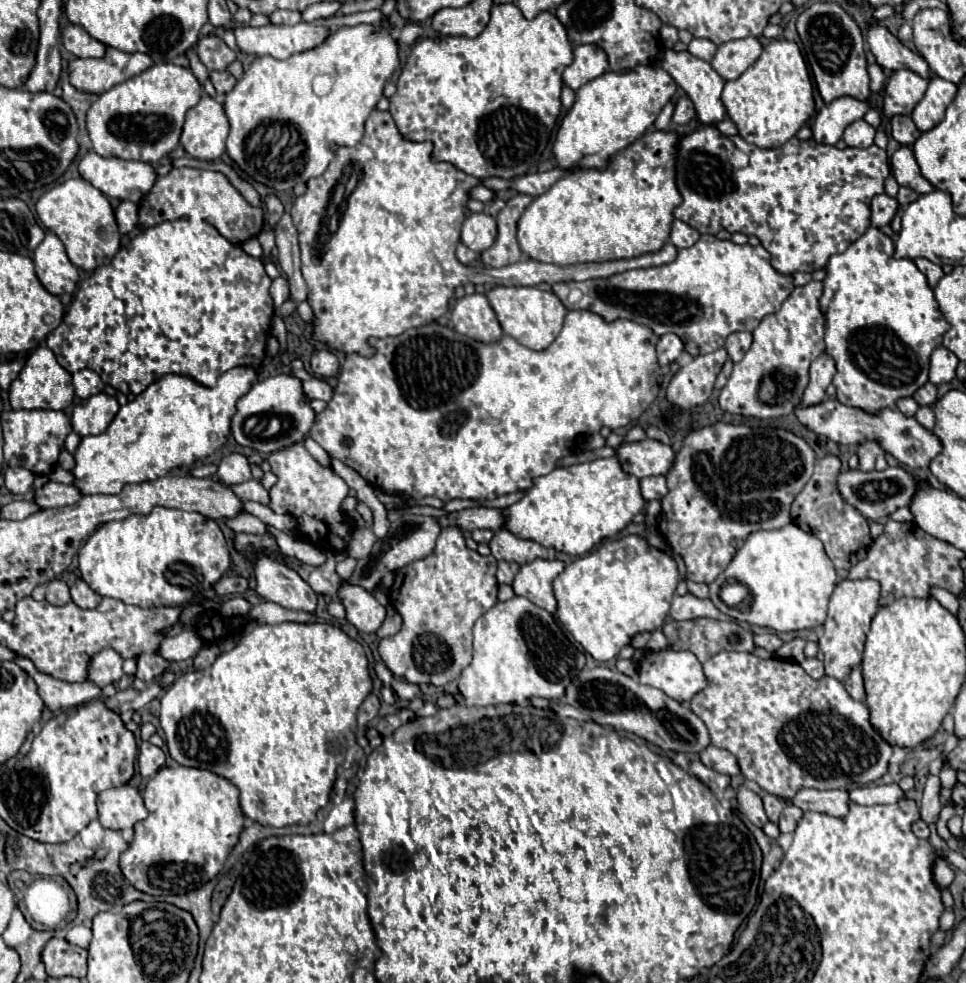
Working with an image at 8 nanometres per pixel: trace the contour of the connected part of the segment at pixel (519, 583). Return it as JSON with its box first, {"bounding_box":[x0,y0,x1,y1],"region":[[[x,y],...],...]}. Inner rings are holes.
{"bounding_box":[512,559,564,613],"region":[[[536,559],[532,563],[526,563],[520,567],[518,575],[514,577],[512,589],[520,597],[528,597],[534,605],[554,613],[556,611],[556,599],[552,593],[552,581],[564,571],[562,561],[544,561]]]}

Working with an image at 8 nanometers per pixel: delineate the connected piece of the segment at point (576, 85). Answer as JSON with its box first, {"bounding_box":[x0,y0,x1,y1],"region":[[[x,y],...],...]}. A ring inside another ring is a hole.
{"bounding_box":[562,45,608,89],"region":[[[576,45],[574,61],[564,69],[562,81],[570,89],[580,89],[584,83],[600,77],[608,69],[606,53],[596,45]]]}

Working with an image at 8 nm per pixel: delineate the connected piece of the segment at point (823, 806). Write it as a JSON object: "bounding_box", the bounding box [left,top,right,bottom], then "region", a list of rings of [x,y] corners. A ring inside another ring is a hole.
{"bounding_box":[790,789,850,817],"region":[[[802,789],[790,803],[800,807],[802,811],[820,811],[832,817],[844,817],[850,809],[848,791],[842,789],[828,789],[828,791]]]}

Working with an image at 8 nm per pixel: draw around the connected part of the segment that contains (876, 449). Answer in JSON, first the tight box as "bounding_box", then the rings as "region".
{"bounding_box":[858,441,880,471],"region":[[[866,441],[862,445],[858,445],[858,459],[860,459],[860,471],[872,471],[874,469],[874,461],[876,461],[876,455],[880,453],[880,445],[878,443],[872,443],[872,441]]]}

